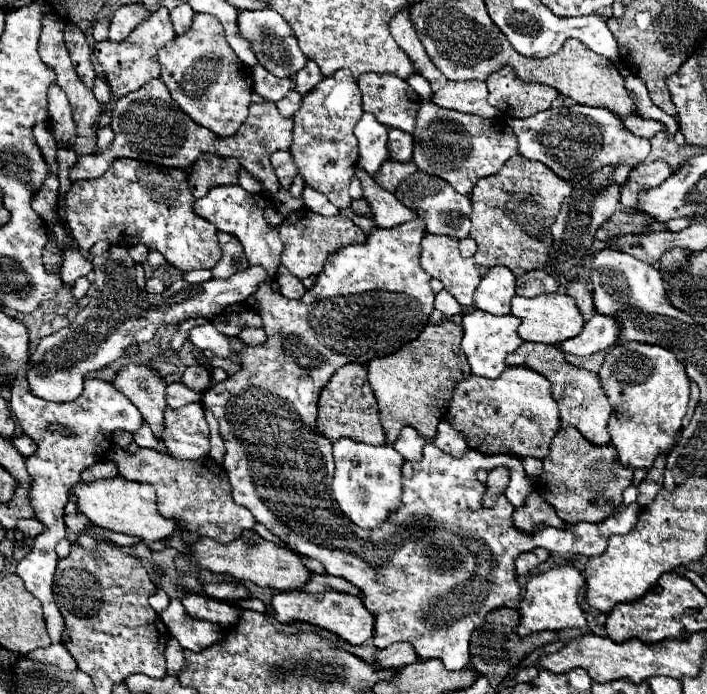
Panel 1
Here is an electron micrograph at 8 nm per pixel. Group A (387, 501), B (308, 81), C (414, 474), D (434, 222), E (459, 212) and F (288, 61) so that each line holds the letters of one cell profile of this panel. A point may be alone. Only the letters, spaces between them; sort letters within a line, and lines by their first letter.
A
B
C
D E
F

